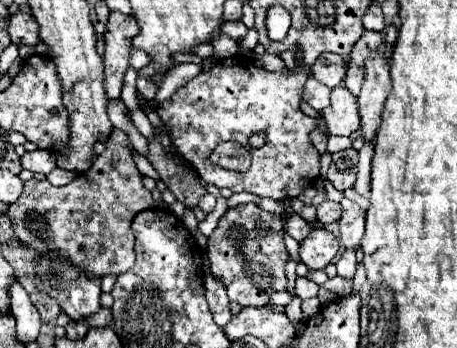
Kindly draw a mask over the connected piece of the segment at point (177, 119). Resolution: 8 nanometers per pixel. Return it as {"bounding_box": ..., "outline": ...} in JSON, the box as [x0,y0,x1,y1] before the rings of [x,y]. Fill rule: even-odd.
{"bounding_box":[157,53,321,201],"outline":[[[295,53],[295,69],[293,71],[289,71],[285,67],[279,73],[271,73],[271,71],[259,69],[253,61],[249,61],[249,57],[245,59],[243,55],[235,55],[229,59],[217,61],[209,71],[199,73],[187,85],[179,87],[171,95],[171,99],[157,105],[157,113],[159,113],[161,121],[169,127],[169,135],[171,135],[171,141],[173,141],[177,153],[189,165],[193,165],[193,169],[197,169],[197,173],[203,177],[205,183],[215,185],[215,187],[227,187],[233,193],[247,191],[247,193],[253,193],[259,197],[269,197],[275,201],[297,199],[303,189],[313,185],[313,181],[319,177],[321,165],[319,165],[319,151],[313,147],[309,133],[313,131],[317,121],[311,117],[305,117],[299,109],[299,103],[303,97],[303,87],[305,87],[305,81],[309,79],[309,71],[305,67],[297,65],[299,59],[301,59],[301,53]],[[259,131],[267,133],[267,143],[261,149],[253,149],[253,147],[249,147],[247,139]],[[221,141],[237,141],[251,151],[253,165],[249,167],[249,171],[245,171],[245,173],[229,171],[229,169],[217,167],[209,161],[211,151]]]}

